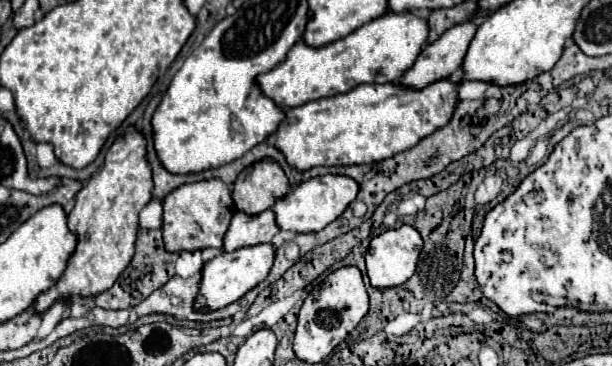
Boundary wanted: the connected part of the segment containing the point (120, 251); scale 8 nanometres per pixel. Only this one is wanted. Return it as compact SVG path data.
M129 127L105 155L103 167L83 185L75 195L75 207L69 213L67 227L77 235L77 247L69 257L67 269L55 287L37 295L31 311L45 313L55 301L71 297L95 297L117 281L117 277L131 263L137 237L139 211L151 201L151 167L145 159L145 139L139 131Z

